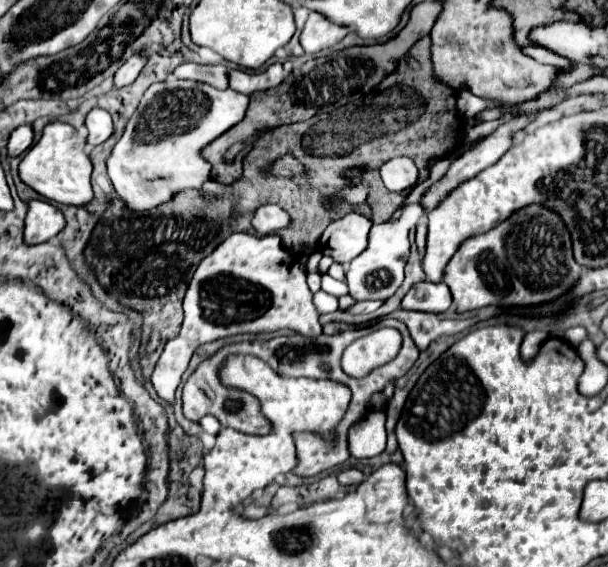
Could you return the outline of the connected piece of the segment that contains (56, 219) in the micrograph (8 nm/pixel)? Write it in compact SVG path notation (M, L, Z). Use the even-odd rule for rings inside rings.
M33 199L27 203L27 217L25 217L25 243L37 245L53 239L65 227L63 213L47 203Z

